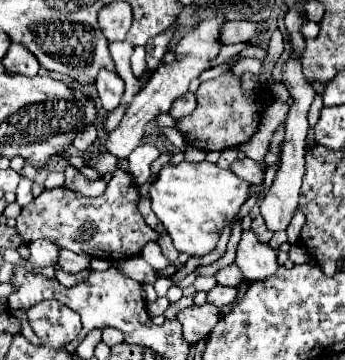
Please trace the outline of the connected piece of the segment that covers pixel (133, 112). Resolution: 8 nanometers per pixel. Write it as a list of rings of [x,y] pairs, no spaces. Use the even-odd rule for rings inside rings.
[[[214,17],[206,23],[200,23],[198,27],[194,27],[190,33],[186,33],[186,37],[182,37],[182,41],[176,47],[176,53],[180,55],[176,63],[162,63],[156,73],[152,75],[152,79],[142,87],[142,91],[134,97],[134,101],[130,103],[126,115],[122,117],[120,125],[106,137],[106,151],[112,153],[114,157],[128,157],[140,143],[144,137],[144,129],[146,123],[152,121],[154,117],[168,113],[168,109],[172,107],[174,99],[182,97],[184,93],[188,93],[188,85],[194,77],[198,77],[204,69],[210,67],[210,61],[218,55],[220,51],[220,43],[218,43],[218,27],[224,23],[222,17]]]

